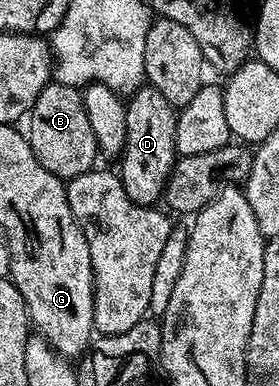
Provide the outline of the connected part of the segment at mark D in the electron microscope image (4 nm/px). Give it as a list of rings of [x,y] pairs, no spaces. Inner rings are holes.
[[[144,84],[139,87],[139,89],[130,97],[126,99],[127,111],[125,112],[125,148],[123,149],[122,154],[119,155],[117,159],[117,173],[121,184],[123,185],[123,191],[125,196],[129,196],[129,200],[133,204],[138,206],[155,206],[156,203],[160,201],[163,197],[163,190],[167,187],[167,181],[171,175],[171,169],[175,166],[176,153],[175,153],[175,115],[177,113],[176,107],[169,104],[169,100],[165,100],[165,96],[161,96],[161,92],[157,92],[157,88],[153,88],[150,84]]]

